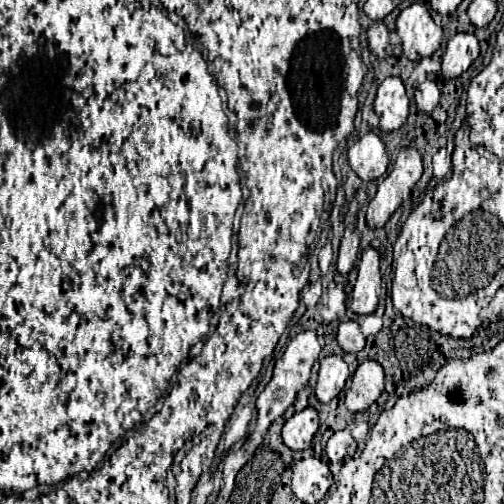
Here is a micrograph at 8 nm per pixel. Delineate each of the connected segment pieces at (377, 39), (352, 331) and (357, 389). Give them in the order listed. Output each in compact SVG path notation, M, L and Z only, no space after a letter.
M383 20L375 22L369 30L367 30L367 40L369 40L369 48L373 54L377 54L377 58L387 58L393 54L393 46L389 42L389 28Z
M347 320L339 324L337 342L345 352L359 352L365 346L365 336L361 334L361 328L355 320Z
M367 360L359 364L351 378L351 388L345 394L345 404L351 412L367 410L385 390L385 374L379 362Z

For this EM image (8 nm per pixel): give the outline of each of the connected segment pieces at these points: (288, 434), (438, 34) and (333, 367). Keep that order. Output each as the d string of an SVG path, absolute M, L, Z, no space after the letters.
M309 406L309 408L293 414L293 418L289 418L285 422L283 442L291 450L305 450L311 444L317 428L319 428L319 412Z
M415 2L401 10L397 18L397 34L409 60L421 60L431 56L443 40L441 26L435 24L429 8L421 2Z
M325 356L319 368L319 380L315 386L315 396L319 402L331 402L345 386L349 378L349 368L343 356Z

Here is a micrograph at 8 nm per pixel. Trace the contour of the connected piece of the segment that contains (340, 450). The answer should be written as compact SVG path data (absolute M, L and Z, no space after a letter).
M340 430L335 432L325 446L325 454L330 463L339 464L343 462L347 456L353 456L357 449L357 443L348 430Z

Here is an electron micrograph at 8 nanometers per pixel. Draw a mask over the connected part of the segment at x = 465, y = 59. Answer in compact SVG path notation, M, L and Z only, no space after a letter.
M455 34L447 50L443 54L441 72L443 78L457 78L461 72L465 72L479 56L479 40L475 34Z

